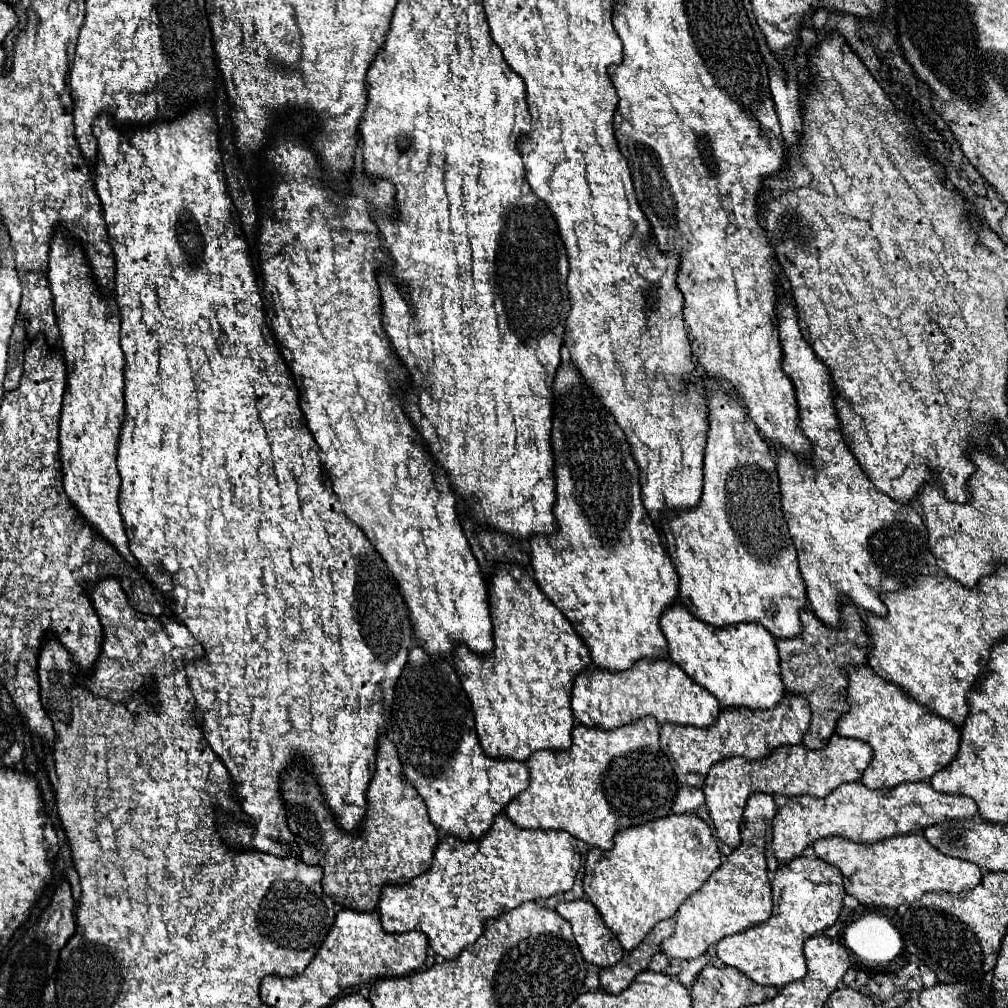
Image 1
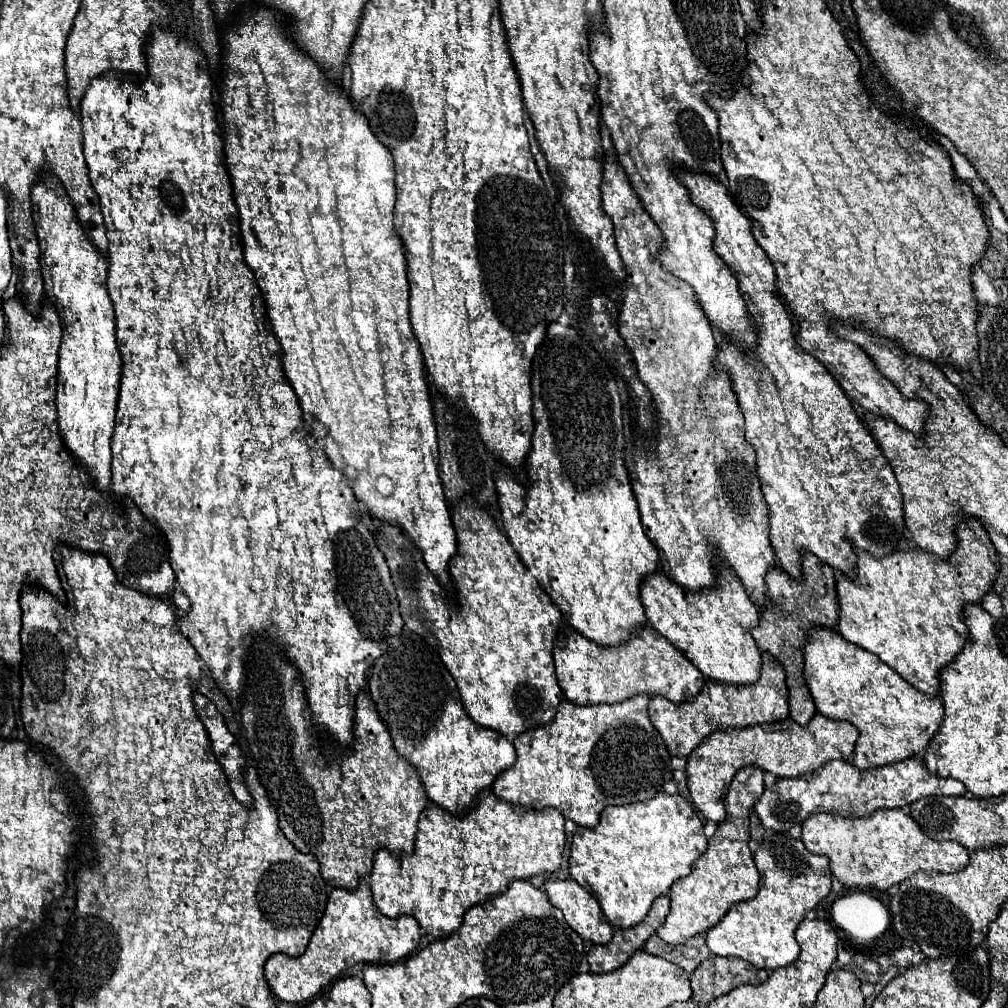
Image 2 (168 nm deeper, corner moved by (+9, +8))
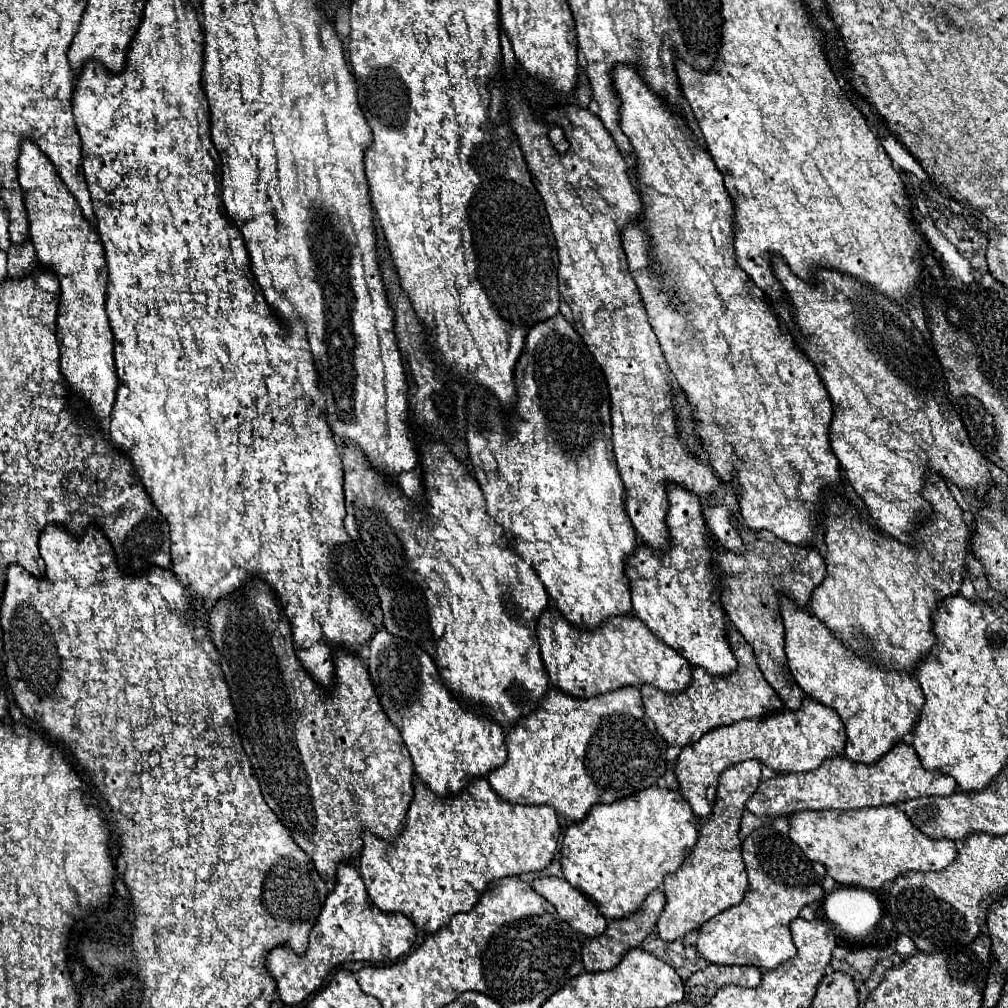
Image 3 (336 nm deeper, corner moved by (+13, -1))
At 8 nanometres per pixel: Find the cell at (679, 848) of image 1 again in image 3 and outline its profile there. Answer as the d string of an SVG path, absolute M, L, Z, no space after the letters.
M652 787L612 805L594 805L588 819L566 829L560 863L564 879L592 899L606 919L622 919L636 909L648 893L662 887L664 875L678 871L696 845L696 815L674 789Z

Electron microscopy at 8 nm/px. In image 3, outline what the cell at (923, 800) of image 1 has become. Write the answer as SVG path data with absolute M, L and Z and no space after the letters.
M900 741L896 747L882 755L876 763L854 763L848 757L828 757L814 771L806 773L778 773L760 783L756 793L746 801L746 809L758 817L784 817L804 809L862 809L878 805L900 805L908 799L924 795L952 795L956 791L954 777L932 773L922 767L912 745Z

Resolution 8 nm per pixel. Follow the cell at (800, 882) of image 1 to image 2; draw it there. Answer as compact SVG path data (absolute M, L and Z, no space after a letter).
M788 832L768 834L762 840L760 848L756 850L754 862L756 862L756 868L758 868L760 878L762 878L758 896L752 898L750 902L740 902L740 904L732 906L730 912L722 918L722 922L708 930L706 946L716 956L736 956L736 958L746 960L754 968L762 968L762 970L772 972L776 968L790 966L798 958L798 942L794 938L794 932L796 932L798 924L806 918L806 914L810 910L814 910L816 904L830 894L832 872L830 872L826 856L818 856L818 854L808 852L806 846L800 840L794 840Z

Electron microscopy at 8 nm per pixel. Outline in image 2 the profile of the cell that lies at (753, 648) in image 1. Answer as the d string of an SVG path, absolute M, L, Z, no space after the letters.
M730 570L720 572L716 588L702 592L686 592L662 572L654 572L644 580L640 596L650 626L668 638L708 680L732 686L760 680L762 654L750 634L760 620L758 610Z

